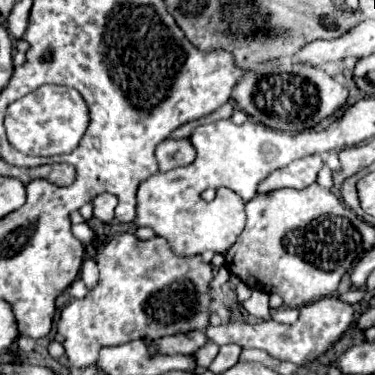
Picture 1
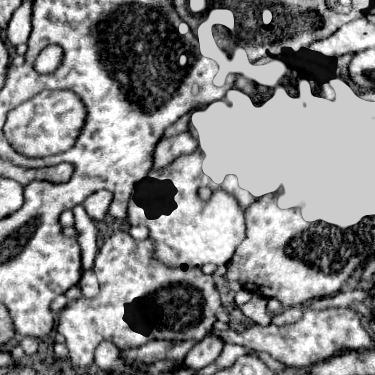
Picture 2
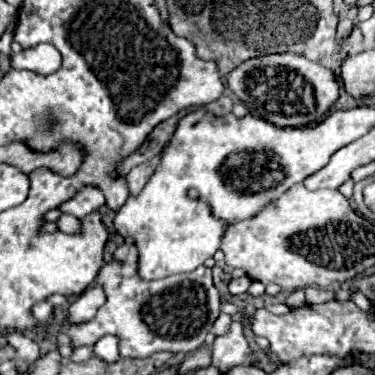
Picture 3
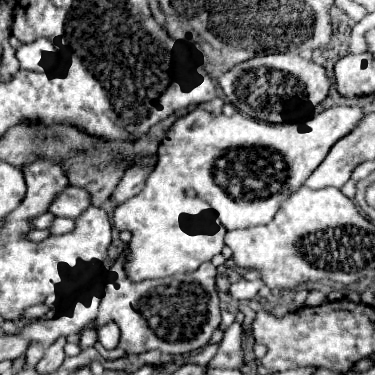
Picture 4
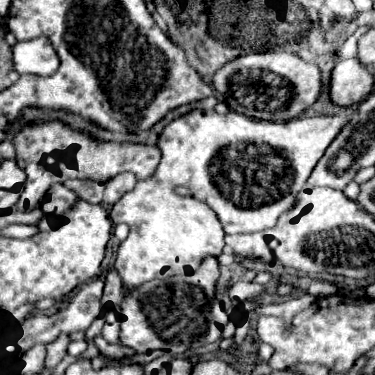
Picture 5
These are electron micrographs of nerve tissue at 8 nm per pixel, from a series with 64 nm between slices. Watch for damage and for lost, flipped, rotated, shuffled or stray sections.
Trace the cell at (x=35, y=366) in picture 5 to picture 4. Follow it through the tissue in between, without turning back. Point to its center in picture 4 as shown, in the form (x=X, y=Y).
(x=36, y=351)

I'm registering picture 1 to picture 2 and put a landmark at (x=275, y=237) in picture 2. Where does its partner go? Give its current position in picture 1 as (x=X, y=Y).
(x=273, y=231)

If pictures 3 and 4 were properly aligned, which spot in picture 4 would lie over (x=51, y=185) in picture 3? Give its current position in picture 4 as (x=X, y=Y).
(x=49, y=187)

